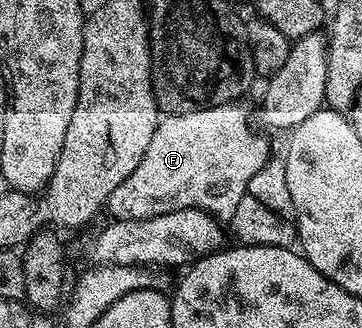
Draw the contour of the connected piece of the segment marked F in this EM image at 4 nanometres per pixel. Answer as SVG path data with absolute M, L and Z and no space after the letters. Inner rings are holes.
M237 102L203 108L199 112L164 115L158 121L155 136L151 136L151 145L147 147L147 152L143 152L143 160L139 160L135 172L131 172L131 176L127 176L127 180L123 180L123 184L111 192L108 213L113 213L112 217L117 220L143 220L195 208L218 220L232 219L235 208L239 208L239 200L247 196L251 176L255 176L255 172L259 172L259 168L271 160L269 142L264 138L266 135L261 134L253 134L249 127L249 114Z

